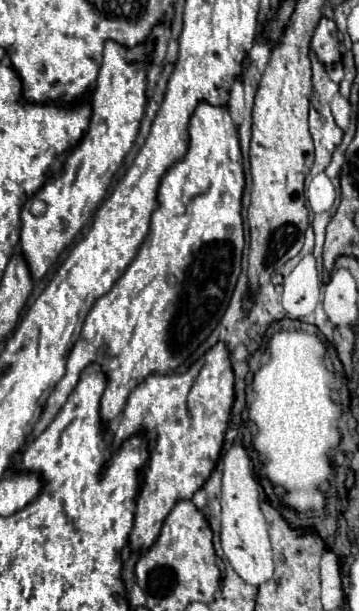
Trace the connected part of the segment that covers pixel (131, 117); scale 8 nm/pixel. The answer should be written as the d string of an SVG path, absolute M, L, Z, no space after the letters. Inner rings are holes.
M157 23L145 43L135 47L125 47L115 41L105 43L103 61L97 77L97 87L91 97L91 123L83 141L67 157L57 181L43 185L33 197L29 197L21 211L21 253L31 269L33 279L39 279L57 261L59 253L75 239L81 227L95 215L99 203L103 201L107 187L121 167L125 155L133 147L141 119L147 105L147 69L151 63L151 51L157 37L163 35L165 23ZM31 199L41 199L47 211L39 217L31 215Z

